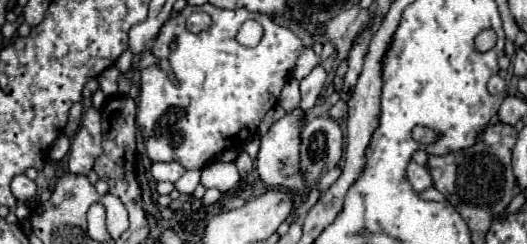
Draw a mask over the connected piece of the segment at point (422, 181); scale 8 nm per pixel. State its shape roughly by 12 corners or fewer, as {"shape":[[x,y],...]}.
{"shape":[[408,165],[408,181],[416,193],[432,187],[428,167]]}

